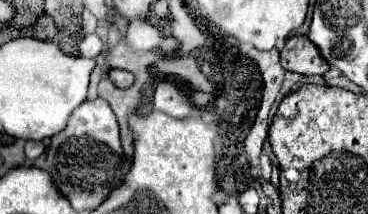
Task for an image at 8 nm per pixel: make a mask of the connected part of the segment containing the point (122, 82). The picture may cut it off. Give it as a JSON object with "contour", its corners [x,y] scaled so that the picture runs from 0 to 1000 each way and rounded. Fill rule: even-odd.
{"contour":[[[299,322],[299,369],[326,416],[342,416],[364,388],[364,350],[353,332],[337,332],[337,322]]]}

